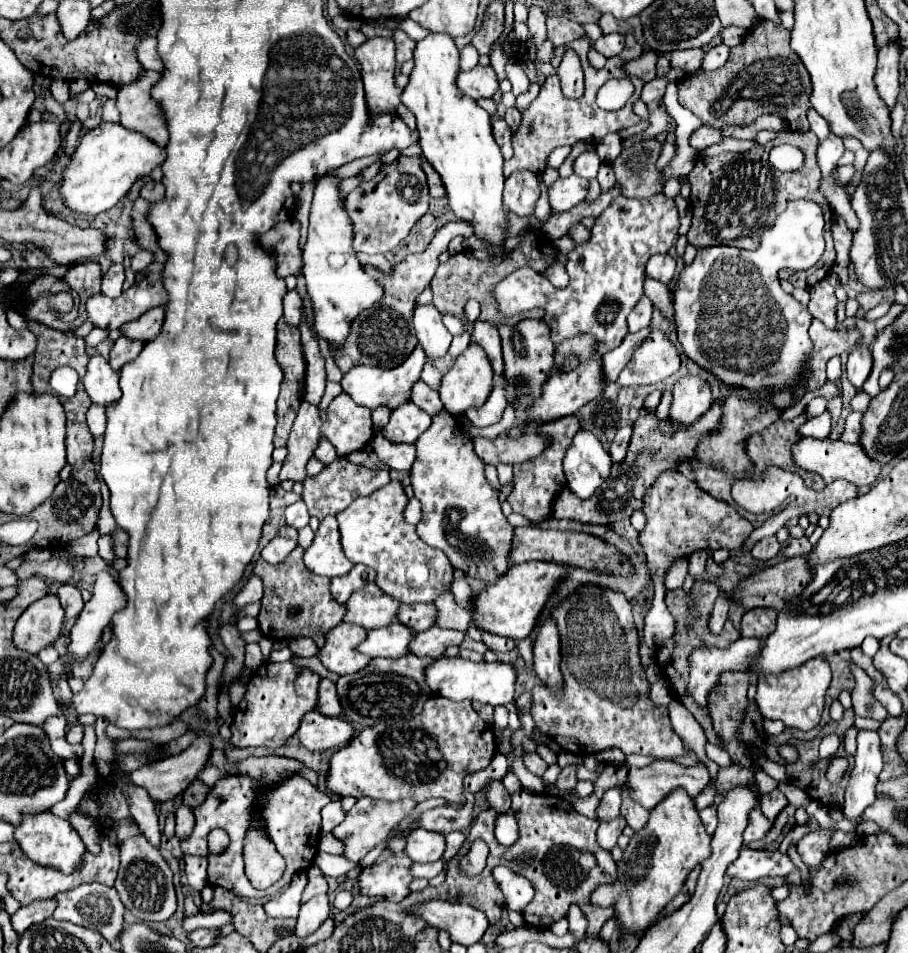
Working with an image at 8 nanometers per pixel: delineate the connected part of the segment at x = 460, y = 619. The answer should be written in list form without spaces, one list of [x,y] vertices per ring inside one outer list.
[[[440,594],[436,600],[438,606],[438,616],[436,616],[436,625],[444,629],[462,630],[467,632],[470,624],[471,615],[464,610],[460,604],[456,604],[454,594]]]

